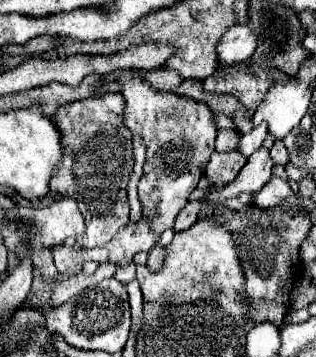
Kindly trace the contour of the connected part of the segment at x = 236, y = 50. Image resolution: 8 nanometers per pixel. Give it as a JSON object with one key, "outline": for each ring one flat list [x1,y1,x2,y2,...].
{"outline":[[237,24,226,31,217,43,217,57,221,65,235,65,247,61,257,47,257,35,249,25]]}

